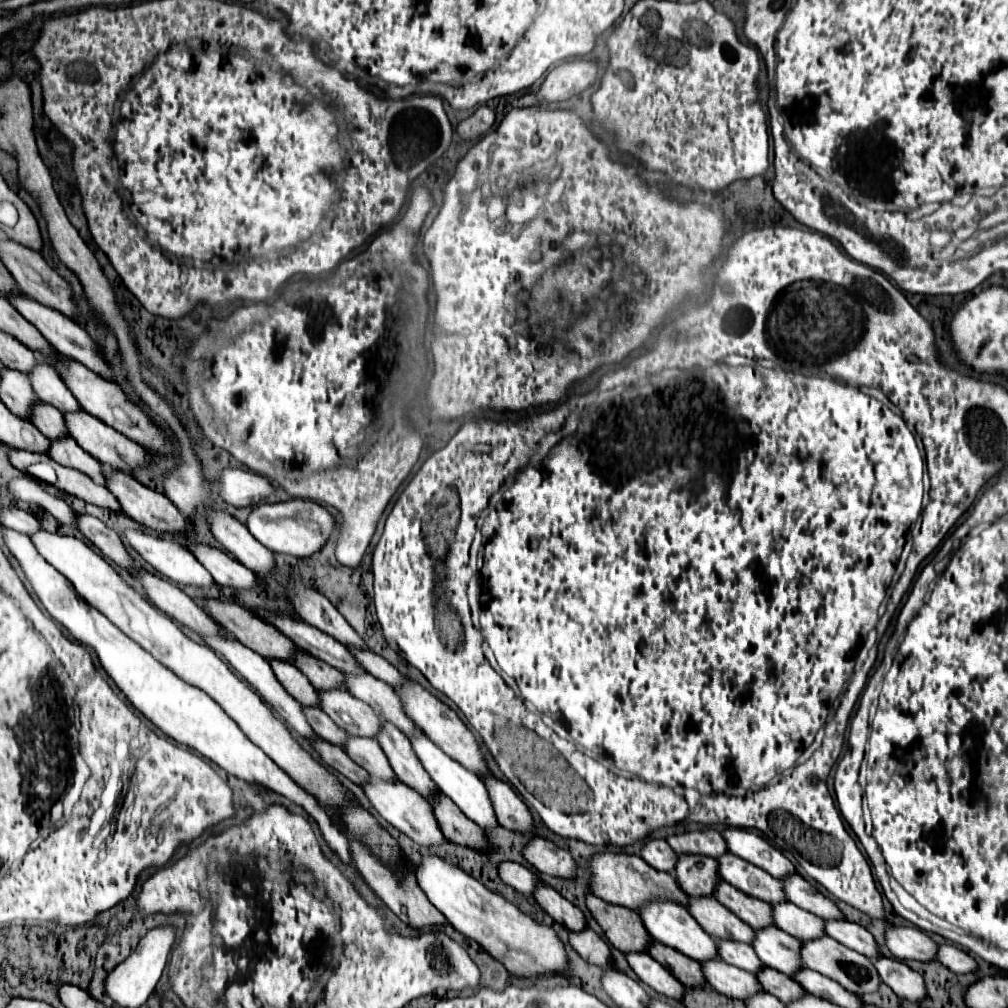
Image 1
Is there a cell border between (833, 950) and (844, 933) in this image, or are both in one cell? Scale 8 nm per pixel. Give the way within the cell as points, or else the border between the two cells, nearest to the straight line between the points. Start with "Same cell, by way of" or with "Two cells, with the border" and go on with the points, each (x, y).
Two cells, with the border (826, 934), (835, 939), (835, 941), (845, 945), (845, 947), (862, 953), (874, 962)

